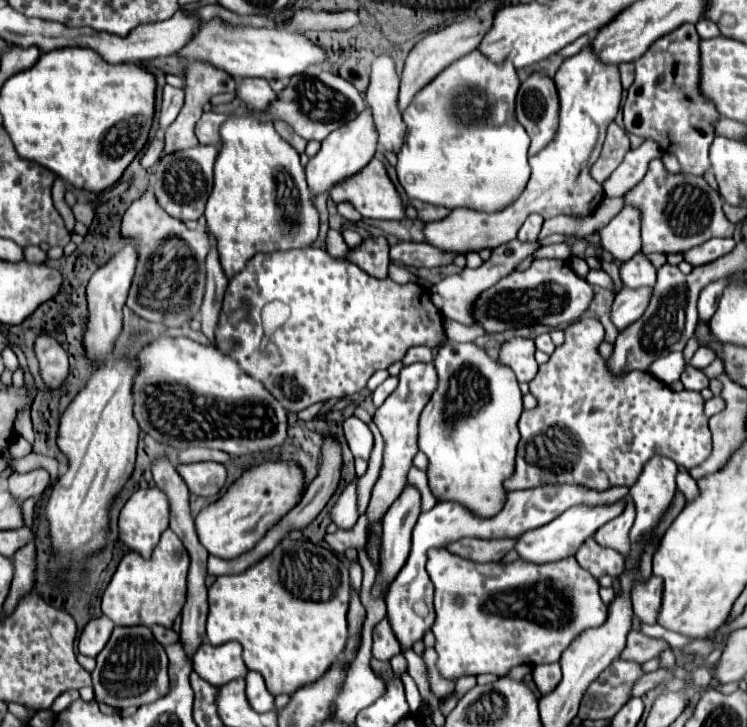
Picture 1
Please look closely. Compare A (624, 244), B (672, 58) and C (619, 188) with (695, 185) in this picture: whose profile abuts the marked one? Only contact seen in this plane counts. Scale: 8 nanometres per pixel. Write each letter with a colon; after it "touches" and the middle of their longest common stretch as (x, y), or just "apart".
A: touches (639, 223)
B: touches (691, 174)
C: touches (643, 176)

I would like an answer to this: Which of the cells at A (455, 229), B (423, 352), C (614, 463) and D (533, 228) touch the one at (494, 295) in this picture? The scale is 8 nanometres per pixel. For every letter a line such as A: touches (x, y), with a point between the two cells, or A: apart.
A: apart
B: apart
C: touches (572, 322)
D: apart

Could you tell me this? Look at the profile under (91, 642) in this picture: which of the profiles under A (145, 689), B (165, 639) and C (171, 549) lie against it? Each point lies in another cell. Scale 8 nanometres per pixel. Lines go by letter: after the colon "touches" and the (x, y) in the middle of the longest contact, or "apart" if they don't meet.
A: touches (106, 643)
B: apart
C: touches (109, 619)

